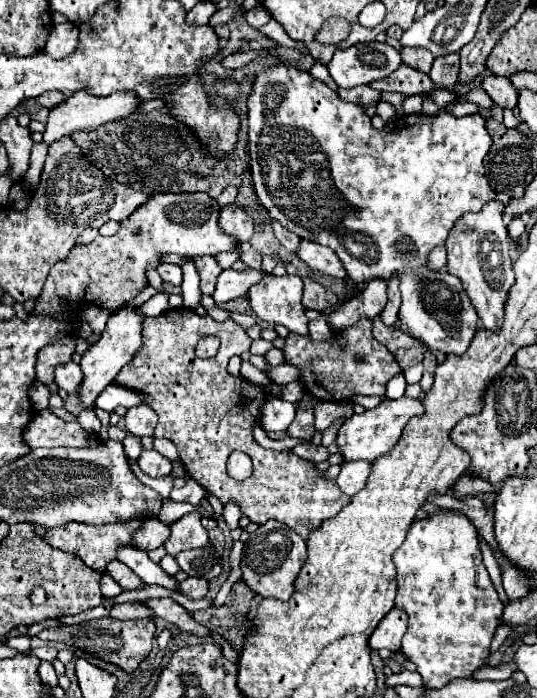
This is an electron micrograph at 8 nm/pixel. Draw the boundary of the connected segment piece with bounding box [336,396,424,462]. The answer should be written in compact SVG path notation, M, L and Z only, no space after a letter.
M402 396L398 400L388 400L386 398L376 408L366 410L362 414L354 414L350 420L346 420L342 424L342 428L338 430L336 444L344 452L346 460L368 460L368 462L374 462L382 454L392 450L392 446L400 440L400 434L402 434L404 426L408 424L408 420L414 418L414 416L422 416L422 414L424 414L424 406L416 398L408 398L408 396Z

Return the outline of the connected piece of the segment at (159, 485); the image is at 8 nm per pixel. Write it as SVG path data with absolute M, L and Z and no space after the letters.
M128 458L128 466L132 468L132 474L136 474L136 478L140 478L142 484L150 486L150 488L156 490L160 496L168 496L170 490L174 488L174 474L168 474L168 476L162 476L162 478L150 478L150 476L146 476L146 474L138 468L138 464L136 464L132 458Z

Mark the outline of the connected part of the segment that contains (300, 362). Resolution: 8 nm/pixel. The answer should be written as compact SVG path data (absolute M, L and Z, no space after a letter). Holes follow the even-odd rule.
M360 318L356 324L332 332L334 342L314 342L310 336L296 336L288 334L286 344L282 348L286 364L292 364L300 372L300 382L304 390L322 402L344 402L352 400L356 394L362 396L384 396L386 384L392 376L400 374L400 366L396 364L394 356L374 340L372 336L372 320ZM362 354L362 362L356 362L356 356Z

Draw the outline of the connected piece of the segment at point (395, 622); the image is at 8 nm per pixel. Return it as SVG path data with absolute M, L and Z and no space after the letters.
M392 608L384 618L382 622L376 626L376 630L372 632L370 640L368 640L368 646L372 650L380 650L380 648L388 648L392 652L398 652L400 650L400 640L404 636L408 628L408 620L406 620L406 614L400 610L400 608Z

